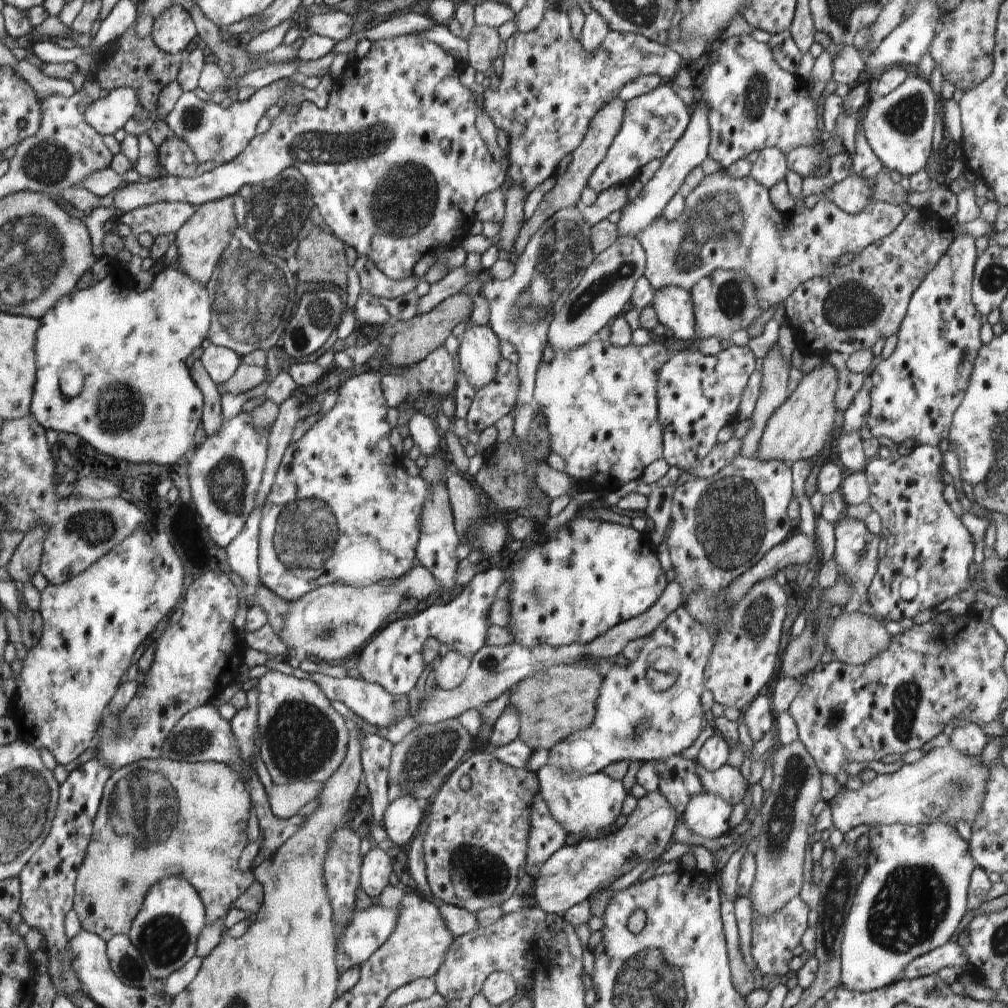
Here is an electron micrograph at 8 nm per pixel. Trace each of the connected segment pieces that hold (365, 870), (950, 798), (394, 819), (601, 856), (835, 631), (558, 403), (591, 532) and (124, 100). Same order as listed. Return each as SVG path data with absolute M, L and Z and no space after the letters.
M374 844L372 850L366 853L361 864L362 890L374 898L381 894L386 885L392 884L394 877L392 862L386 855L386 851L379 845Z
M950 744L932 749L919 762L904 764L892 774L877 775L860 788L835 796L828 802L833 825L846 834L862 824L927 825L936 821L954 824L958 820L972 824L981 811L990 768L983 766L979 758L963 755Z
M402 795L390 803L382 816L388 838L395 846L408 844L416 833L416 828L425 819L418 801L410 795Z
M660 791L647 793L637 801L637 807L621 830L595 839L584 838L574 845L564 845L552 854L533 878L534 890L529 896L530 901L534 899L533 906L564 917L569 908L588 899L599 884L614 880L614 874L629 858L636 855L641 862L648 862L663 854L678 822L677 811Z
M844 609L840 610L833 618L825 638L825 648L832 650L834 661L849 665L861 665L868 662L874 655L879 655L887 649L892 635L884 628L884 622L875 620L860 611L849 613Z
M594 335L586 344L556 356L539 366L534 398L538 410L547 420L552 453L562 457L564 472L584 486L584 490L617 490L625 482L641 478L644 468L663 457L662 427L658 424L657 380L658 371L670 358L664 342L651 341L644 346L625 347L602 341Z
M576 518L570 520L567 524L558 528L553 534L547 535L534 548L526 550L523 558L510 564L507 569L506 581L511 582L512 587L507 601L509 602L509 626L513 635L513 642L520 644L523 647L534 645L546 645L551 647L559 647L571 645L572 643L580 643L581 645L588 644L591 640L599 637L602 633L610 630L620 621L625 621L639 614L646 612L658 600L664 588L668 584L666 575L660 568L660 563L656 557L656 547L650 540L650 534L647 531L636 531L633 527L627 527L621 524L609 523L600 520L590 520L588 518Z
M118 87L105 98L94 101L83 114L84 120L102 136L113 135L135 116L138 99L132 87Z

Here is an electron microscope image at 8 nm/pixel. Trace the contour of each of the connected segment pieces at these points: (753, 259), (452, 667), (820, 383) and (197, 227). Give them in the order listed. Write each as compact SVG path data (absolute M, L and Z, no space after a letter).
M723 169L717 170L708 176L705 176L696 188L690 192L685 198L685 207L681 212L681 216L676 218L675 221L666 220L666 217L660 216L653 223L650 223L644 230L638 232L635 236L638 239L638 242L642 245L642 248L646 253L646 264L644 276L648 279L648 282L654 288L654 290L661 289L662 287L672 285L683 288L693 287L701 278L709 277L716 269L726 269L727 271L739 271L744 270L747 272L751 281L753 282L754 288L756 290L756 300L758 306L762 311L768 310L768 308L777 308L784 302L800 284L806 282L807 280L816 278L816 277L827 277L830 276L834 269L838 266L838 258L846 252L853 252L854 254L859 253L863 248L866 248L870 243L880 240L885 236L888 236L904 218L904 215L900 206L893 204L888 204L885 202L875 202L868 203L865 207L860 209L860 212L857 212L855 215L845 213L843 210L840 210L832 201L825 198L824 194L821 194L819 201L812 208L800 207L798 211L794 208L790 213L778 212L773 207L769 190L762 186L757 180L754 180L753 176L746 177L743 179L732 178L726 171Z
M448 651L440 660L438 667L432 670L430 684L449 691L456 688L466 676L470 660L457 651Z
M830 361L820 363L811 372L803 375L786 402L771 414L759 440L755 456L762 460L776 459L782 462L814 458L814 454L818 454L824 448L826 438L832 432L836 432L832 428L837 411L834 405L837 378L837 371Z
M231 197L199 205L196 212L176 232L177 262L183 273L205 286L212 274L216 272L221 254L228 248L231 230L237 226Z

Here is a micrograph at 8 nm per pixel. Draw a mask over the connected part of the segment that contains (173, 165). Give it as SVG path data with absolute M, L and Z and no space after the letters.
M174 135L159 147L159 161L164 173L175 177L190 178L196 176L196 167L200 164L187 142Z

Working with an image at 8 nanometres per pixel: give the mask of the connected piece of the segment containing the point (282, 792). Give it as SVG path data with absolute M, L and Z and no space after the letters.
M314 781L272 785L272 788L266 791L272 814L277 819L288 820L306 803L316 799L324 785Z

